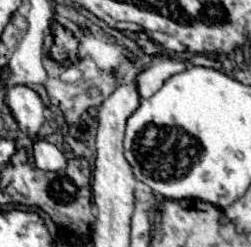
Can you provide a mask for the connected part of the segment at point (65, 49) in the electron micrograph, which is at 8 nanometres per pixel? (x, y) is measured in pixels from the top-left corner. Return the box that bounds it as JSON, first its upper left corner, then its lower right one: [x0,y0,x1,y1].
[52,23,78,61]

